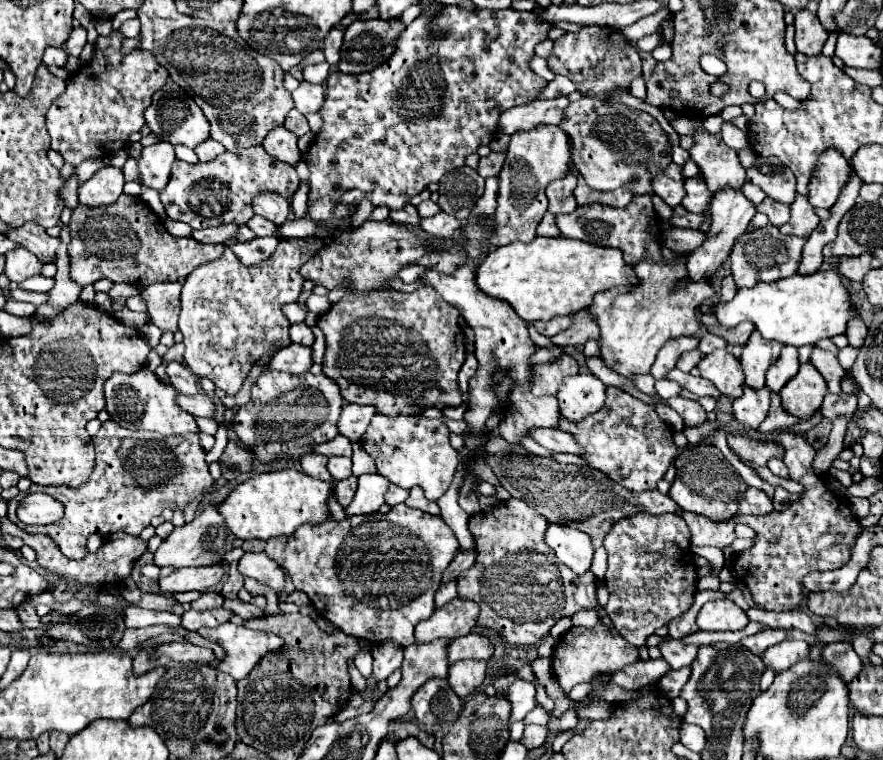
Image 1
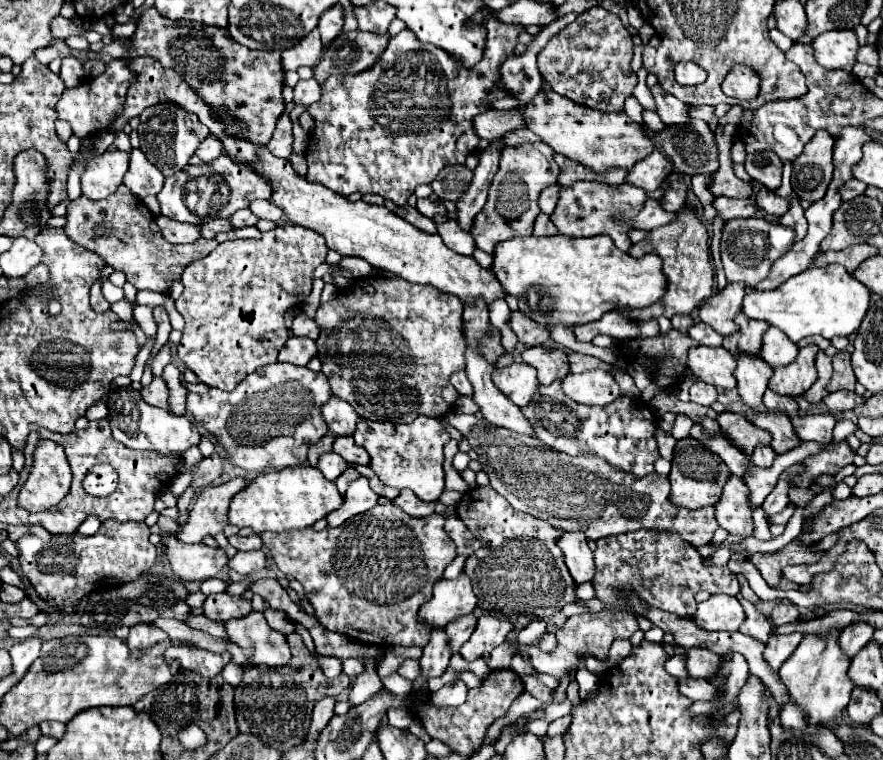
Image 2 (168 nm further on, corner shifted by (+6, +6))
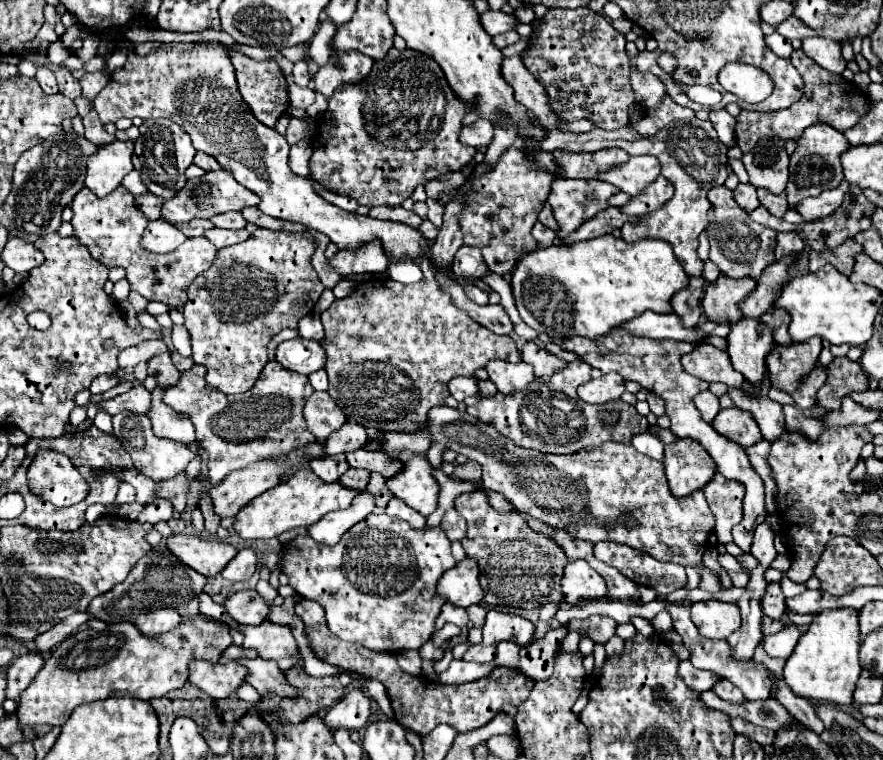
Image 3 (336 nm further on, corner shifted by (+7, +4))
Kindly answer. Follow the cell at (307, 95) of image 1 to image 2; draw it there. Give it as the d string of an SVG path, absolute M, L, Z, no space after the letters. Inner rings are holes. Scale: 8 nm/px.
M315 79L299 81L299 83L295 85L293 93L295 93L293 101L295 101L297 105L311 105L311 103L315 103L315 101L321 97L321 87L317 85Z

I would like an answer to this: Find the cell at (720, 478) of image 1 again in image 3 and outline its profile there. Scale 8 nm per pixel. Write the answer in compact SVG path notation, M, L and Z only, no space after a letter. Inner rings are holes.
M678 439L664 449L664 467L674 497L688 497L718 473L714 459L692 439Z

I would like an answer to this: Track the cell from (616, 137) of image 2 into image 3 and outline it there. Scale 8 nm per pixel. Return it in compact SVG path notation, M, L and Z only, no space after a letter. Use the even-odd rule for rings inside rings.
M520 55L504 57L504 61L502 61L502 77L514 89L514 99L520 105L524 105L528 111L534 113L534 121L538 125L542 125L548 131L558 129L562 119L552 111L552 107L548 103L548 93L532 77L532 73L528 73L528 69L524 67Z

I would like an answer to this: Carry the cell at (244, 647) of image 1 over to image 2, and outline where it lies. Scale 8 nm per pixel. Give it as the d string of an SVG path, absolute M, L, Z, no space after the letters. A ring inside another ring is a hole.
M253 611L245 619L229 619L225 623L225 629L233 643L253 651L253 665L281 667L291 659L285 635L271 629L261 611Z

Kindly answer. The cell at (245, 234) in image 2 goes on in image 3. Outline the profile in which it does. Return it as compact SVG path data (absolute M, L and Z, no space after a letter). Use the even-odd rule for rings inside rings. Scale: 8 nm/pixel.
M210 229L208 233L204 233L204 237L208 237L212 241L212 245L216 245L216 249L220 247L228 247L228 245L234 245L234 243L240 243L240 241L246 241L250 237L250 233L246 229Z

